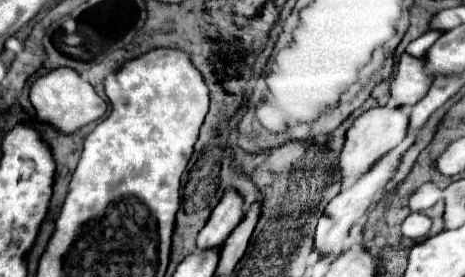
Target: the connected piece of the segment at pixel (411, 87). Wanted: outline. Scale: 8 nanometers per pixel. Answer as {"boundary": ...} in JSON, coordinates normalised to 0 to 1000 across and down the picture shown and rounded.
{"boundary":[[[884,199],[862,206],[854,271],[841,285],[837,350],[845,357],[845,386],[884,394],[901,357],[918,343],[931,285],[910,264],[910,213],[892,213]]]}

